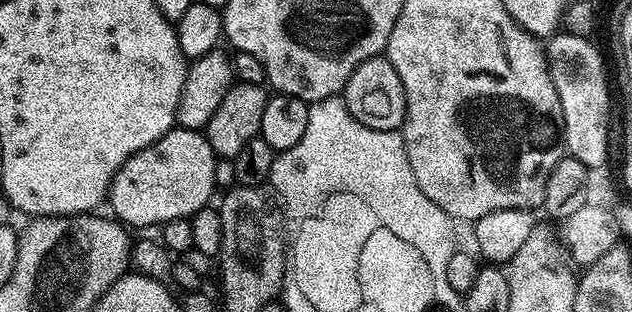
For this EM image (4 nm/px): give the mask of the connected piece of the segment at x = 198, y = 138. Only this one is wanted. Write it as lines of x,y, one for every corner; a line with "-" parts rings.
181,127
169,129
160,139
156,139
156,143
144,147
119,167
118,174
114,176
114,182
110,185
108,206
110,205
111,211
109,212
123,226
135,225
138,229
144,228
145,225
160,227
166,221
181,217
191,218
196,211
205,209
211,204
210,196
216,193
215,171
216,158
205,132

